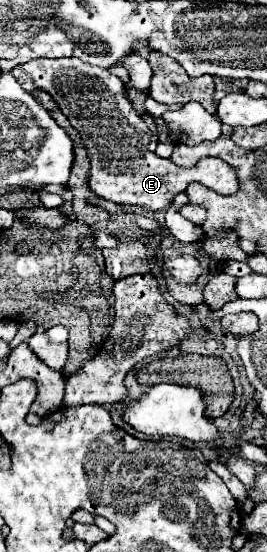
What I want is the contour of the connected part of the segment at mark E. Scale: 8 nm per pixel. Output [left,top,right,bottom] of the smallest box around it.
[22,59,206,211]

